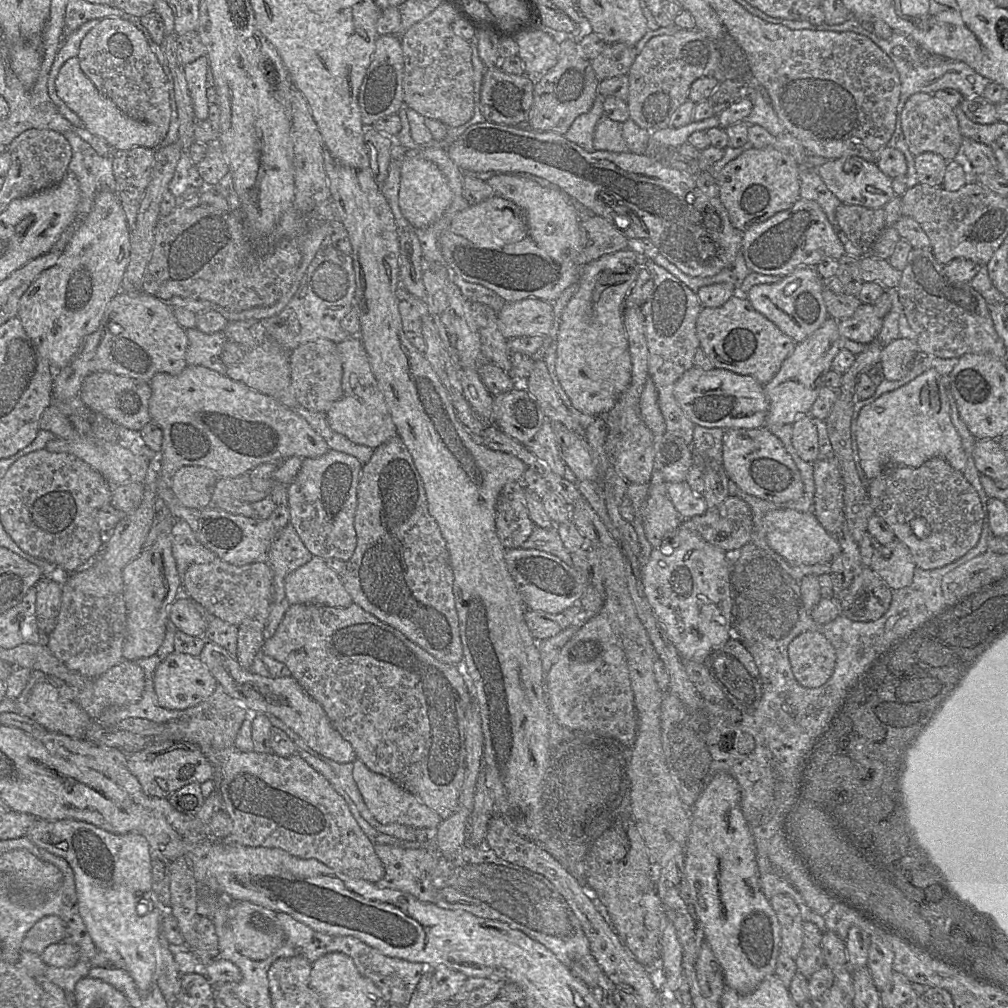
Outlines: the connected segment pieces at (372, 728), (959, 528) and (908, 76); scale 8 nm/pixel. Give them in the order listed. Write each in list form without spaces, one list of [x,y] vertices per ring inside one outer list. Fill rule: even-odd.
[[[314,603],[290,605],[274,634],[264,640],[260,652],[283,663],[288,668],[290,676],[299,683],[311,698],[323,707],[333,727],[351,744],[356,758],[361,760],[367,768],[388,777],[400,787],[412,793],[423,804],[434,810],[441,819],[446,819],[455,811],[466,774],[468,754],[466,711],[469,702],[472,701],[466,679],[457,666],[437,660],[426,650],[409,640],[399,630],[382,622],[355,603],[346,607],[330,607]]]
[[[934,457],[918,468],[888,466],[869,481],[867,489],[875,514],[883,518],[895,538],[908,547],[916,567],[920,569],[946,566],[961,558],[979,540],[984,517],[979,496],[963,472],[955,470],[941,457]]]
[[[855,17],[849,18],[847,21],[828,25],[826,23],[815,25],[817,30],[828,29],[835,32],[854,32],[865,36],[875,43],[882,51],[884,51],[894,63],[900,78],[900,95],[898,102],[897,114],[901,114],[903,106],[908,98],[916,93],[934,94],[942,89],[955,89],[963,99],[981,96],[985,86],[990,82],[972,67],[962,61],[953,61],[942,56],[930,54],[927,50],[917,44],[911,37],[901,32],[894,32],[888,39],[881,38],[876,34],[866,30]]]

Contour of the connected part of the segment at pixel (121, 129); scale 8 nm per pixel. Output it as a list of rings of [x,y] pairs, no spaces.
[[[77,57],[68,59],[61,67],[56,81],[56,92],[67,107],[76,113],[91,134],[106,140],[114,151],[129,150],[135,147],[157,149],[162,142],[158,128],[125,115],[117,105],[102,94],[93,82],[83,73]]]

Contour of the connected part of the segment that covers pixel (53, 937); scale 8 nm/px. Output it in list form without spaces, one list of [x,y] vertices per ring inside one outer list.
[[[45,916],[26,933],[19,953],[27,951],[40,954],[51,944],[62,942],[65,937],[65,923],[57,916]]]

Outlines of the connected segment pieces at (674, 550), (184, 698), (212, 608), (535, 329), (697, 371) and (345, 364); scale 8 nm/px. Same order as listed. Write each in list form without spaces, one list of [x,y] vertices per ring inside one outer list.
[[[681,525],[663,546],[666,550],[653,548],[648,562],[641,567],[645,596],[682,660],[704,663],[713,649],[724,645],[734,636],[731,598],[732,555],[710,544],[685,525]]]
[[[172,652],[154,670],[153,686],[160,707],[186,710],[208,698],[214,692],[217,682],[198,656]]]
[[[220,559],[204,564],[190,565],[182,578],[182,592],[207,612],[236,626],[244,621],[266,623],[272,600],[272,570],[265,561],[242,566]]]
[[[533,297],[505,302],[498,313],[498,327],[506,339],[531,335],[548,336],[552,323],[551,303]]]
[[[691,367],[675,383],[674,397],[694,424],[706,428],[759,428],[765,425],[769,411],[764,385],[750,375],[740,375],[716,367],[712,370]]]
[[[358,336],[337,343],[342,362],[342,396],[325,412],[332,430],[356,444],[372,449],[397,435],[391,413],[371,369],[369,359]]]

